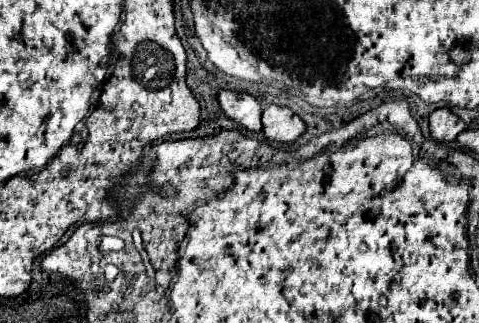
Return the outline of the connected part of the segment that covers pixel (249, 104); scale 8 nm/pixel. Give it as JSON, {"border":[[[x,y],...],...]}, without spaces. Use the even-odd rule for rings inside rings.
{"border":[[[221,90],[217,98],[219,98],[219,104],[221,104],[221,110],[231,120],[243,124],[247,130],[261,132],[261,128],[263,128],[263,124],[261,124],[263,108],[257,102],[257,98],[253,98],[251,94],[233,92],[233,90]]]}

